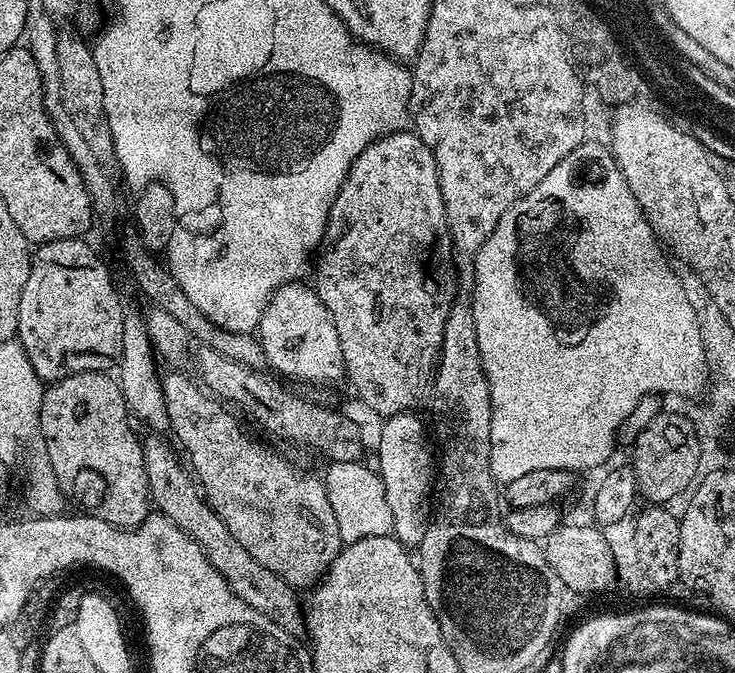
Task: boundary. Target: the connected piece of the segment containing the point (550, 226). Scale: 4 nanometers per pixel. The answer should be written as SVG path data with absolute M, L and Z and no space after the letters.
M585 142L578 145L574 150L570 150L570 154L566 154L566 158L562 158L562 162L558 162L558 166L554 166L554 170L550 170L550 174L546 174L546 178L542 178L542 182L538 182L538 186L534 186L534 190L530 190L530 194L526 194L517 204L510 206L510 210L506 210L506 214L494 226L494 230L476 252L474 257L476 261L476 277L470 289L470 299L472 302L472 317L474 318L474 334L478 334L478 354L482 358L482 370L484 371L484 381L488 383L490 390L490 402L492 403L492 417L490 418L490 470L494 474L497 485L507 486L510 482L514 482L514 478L520 477L521 474L530 474L534 470L577 470L576 468L596 468L599 464L604 464L612 456L612 447L617 447L617 436L619 428L629 417L630 412L634 410L634 406L642 398L647 395L660 396L664 392L679 392L684 398L690 398L690 376L688 370L694 370L698 366L704 364L704 351L702 351L700 337L692 332L694 321L689 318L688 304L689 299L686 294L685 285L681 275L677 269L668 265L665 249L662 247L657 235L653 232L651 225L648 224L647 218L644 217L644 211L640 208L640 203L634 198L634 194L630 190L630 186L626 182L624 175L620 173L620 168L616 165L616 157L603 144Z

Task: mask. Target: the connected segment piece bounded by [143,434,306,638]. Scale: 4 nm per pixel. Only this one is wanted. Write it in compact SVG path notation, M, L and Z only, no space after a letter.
M152 434L149 440L143 441L148 495L155 511L161 516L168 516L170 522L174 522L174 526L178 526L183 532L190 534L194 542L198 542L214 570L222 574L222 578L232 587L234 594L238 594L238 598L246 602L246 606L254 606L258 614L270 618L274 626L286 630L291 636L303 637L306 632L304 608L302 600L296 597L299 596L297 589L278 574L274 574L274 570L266 570L266 566L262 566L262 562L258 562L258 558L254 558L250 550L246 550L246 546L242 546L242 542L238 542L238 538L234 538L234 534L226 530L222 518L218 518L218 514L204 499L193 473L182 463L177 449L156 436L159 435Z

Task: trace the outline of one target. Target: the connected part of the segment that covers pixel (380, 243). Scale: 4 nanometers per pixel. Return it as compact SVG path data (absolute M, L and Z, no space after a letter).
M397 130L378 137L374 143L366 146L366 150L362 150L362 154L358 154L330 206L324 239L314 260L314 290L320 295L321 302L330 310L330 318L334 318L334 330L338 330L338 342L342 346L347 383L352 383L352 388L360 395L361 402L370 411L377 412L380 418L387 418L399 412L410 412L419 409L419 404L429 403L436 361L440 358L440 347L446 330L446 318L450 314L452 303L458 298L458 273L454 263L452 236L448 233L446 206L442 202L438 166L434 162L434 154L430 154L430 146L426 146L426 142L422 142L422 138L416 135L415 131L404 131Z

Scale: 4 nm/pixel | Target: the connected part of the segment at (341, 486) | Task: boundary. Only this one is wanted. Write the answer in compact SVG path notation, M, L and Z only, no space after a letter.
M361 461L331 463L327 474L324 474L327 497L333 507L339 536L344 544L353 544L366 537L391 535L393 530L393 518L380 475L373 467L370 469L363 464Z

